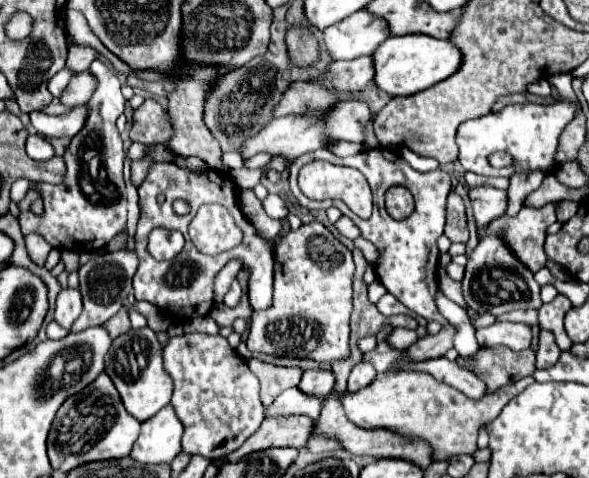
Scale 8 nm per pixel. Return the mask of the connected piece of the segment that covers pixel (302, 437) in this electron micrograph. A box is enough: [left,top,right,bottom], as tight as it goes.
[230,416,312,462]

